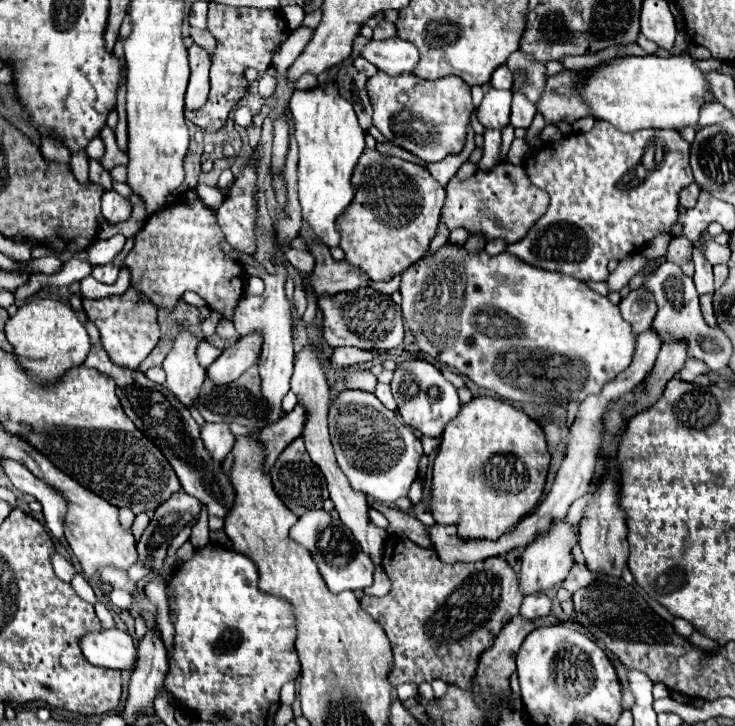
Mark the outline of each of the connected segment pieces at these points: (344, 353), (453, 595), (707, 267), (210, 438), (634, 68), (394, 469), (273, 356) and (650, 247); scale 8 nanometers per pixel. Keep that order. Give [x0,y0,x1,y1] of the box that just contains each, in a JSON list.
[[332,348,374,366],[360,534,524,704],[694,244,714,296],[202,422,234,462],[582,54,708,132],[328,390,422,506],[232,254,294,408],[642,232,672,258]]

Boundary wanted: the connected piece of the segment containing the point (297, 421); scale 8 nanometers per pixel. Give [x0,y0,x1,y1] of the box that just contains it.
[258,404,308,470]

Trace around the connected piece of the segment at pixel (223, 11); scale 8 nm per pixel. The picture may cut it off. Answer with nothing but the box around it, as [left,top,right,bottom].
[186,2,290,132]

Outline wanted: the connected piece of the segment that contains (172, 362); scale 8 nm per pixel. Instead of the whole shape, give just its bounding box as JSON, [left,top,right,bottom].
[162,332,204,408]

